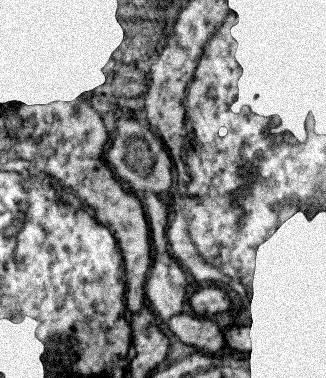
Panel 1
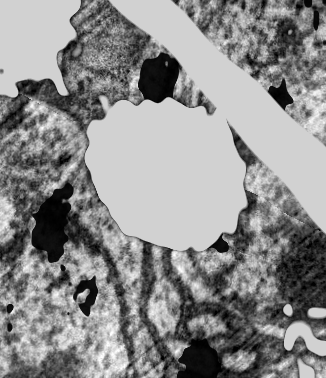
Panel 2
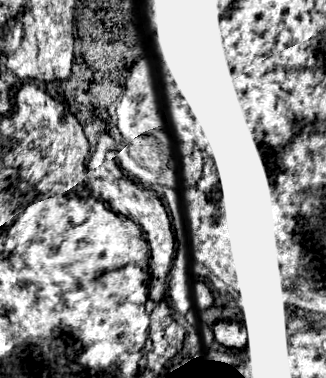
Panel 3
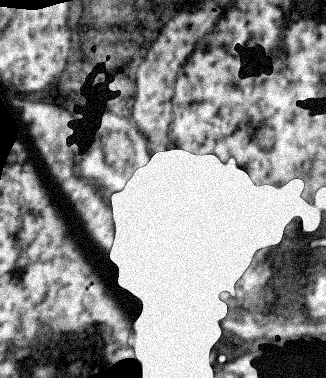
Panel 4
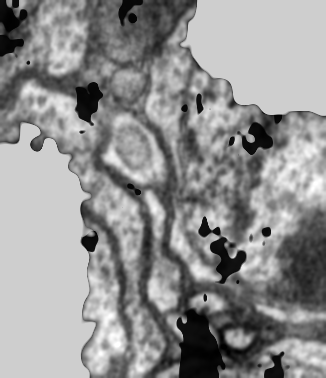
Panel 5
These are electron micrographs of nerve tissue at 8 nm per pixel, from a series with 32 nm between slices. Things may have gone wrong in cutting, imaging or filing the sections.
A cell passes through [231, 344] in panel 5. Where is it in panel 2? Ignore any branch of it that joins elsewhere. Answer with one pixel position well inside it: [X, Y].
[240, 361]

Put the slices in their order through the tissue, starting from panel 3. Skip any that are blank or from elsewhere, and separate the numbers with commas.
3, 1, 2, 5, 4

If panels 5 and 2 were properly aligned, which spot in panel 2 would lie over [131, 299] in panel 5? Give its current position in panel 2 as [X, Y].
[131, 319]

